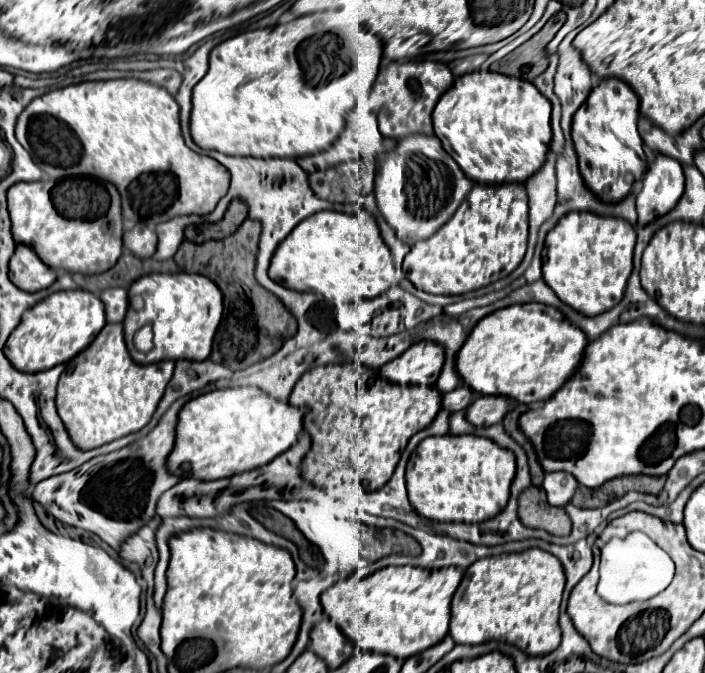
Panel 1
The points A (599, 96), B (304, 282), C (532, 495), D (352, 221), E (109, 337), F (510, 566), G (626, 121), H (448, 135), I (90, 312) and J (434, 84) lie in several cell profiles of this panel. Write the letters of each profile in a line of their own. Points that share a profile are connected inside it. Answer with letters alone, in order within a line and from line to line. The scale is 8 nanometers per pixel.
A G
B D
C
E
F
H
I
J

